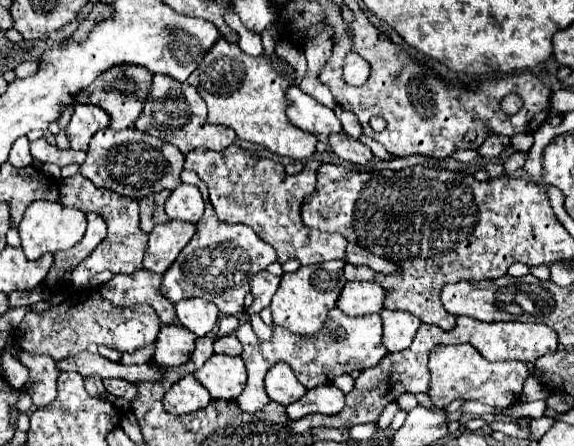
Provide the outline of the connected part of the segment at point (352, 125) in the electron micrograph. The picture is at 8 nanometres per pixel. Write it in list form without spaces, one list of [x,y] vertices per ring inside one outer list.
[[[336,106],[336,108],[334,108],[334,112],[338,114],[338,120],[342,122],[344,132],[346,132],[348,136],[352,136],[352,138],[360,138],[360,136],[362,136],[360,122],[358,122],[358,118],[356,118],[354,114],[346,112],[346,110],[344,110],[344,108],[340,108],[340,106]]]

